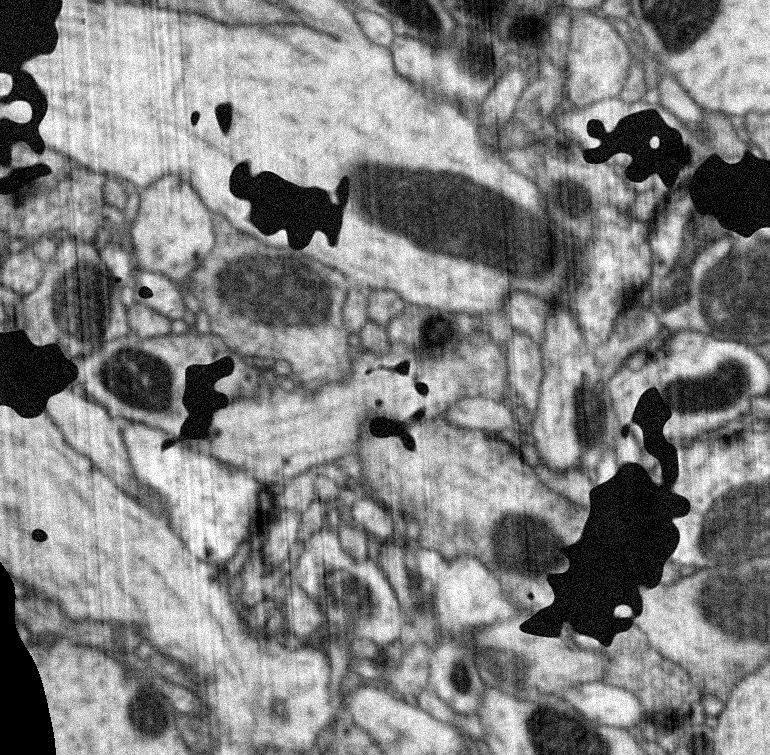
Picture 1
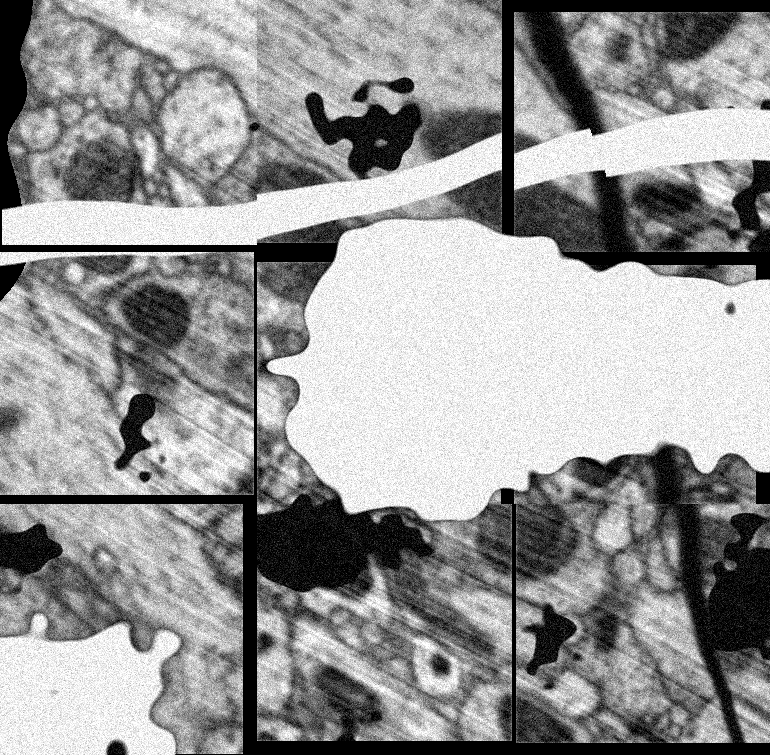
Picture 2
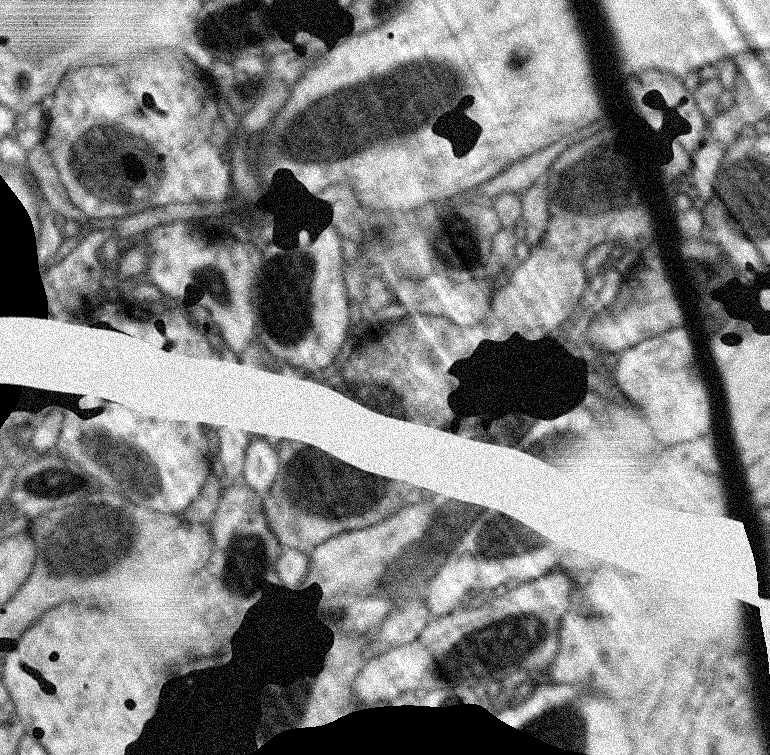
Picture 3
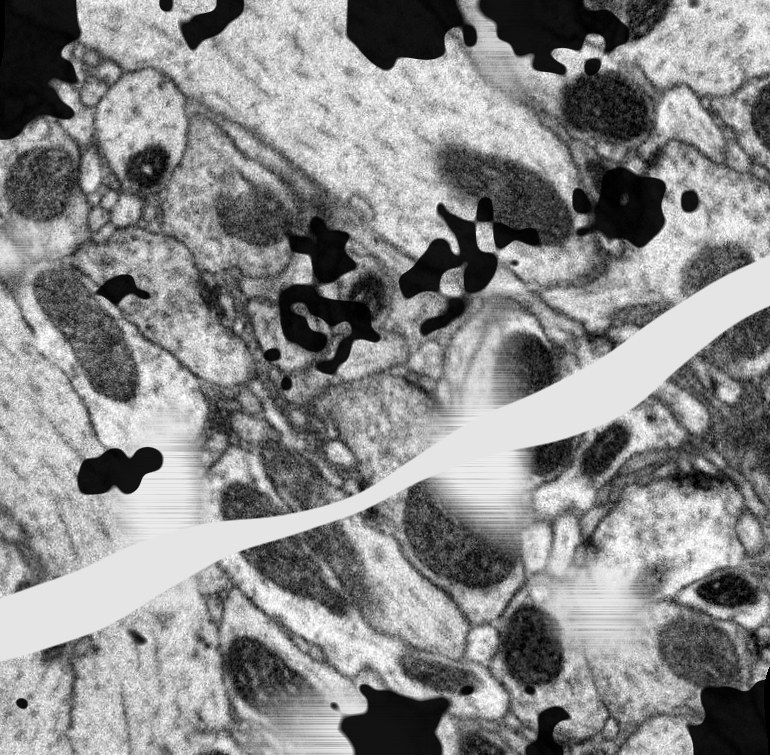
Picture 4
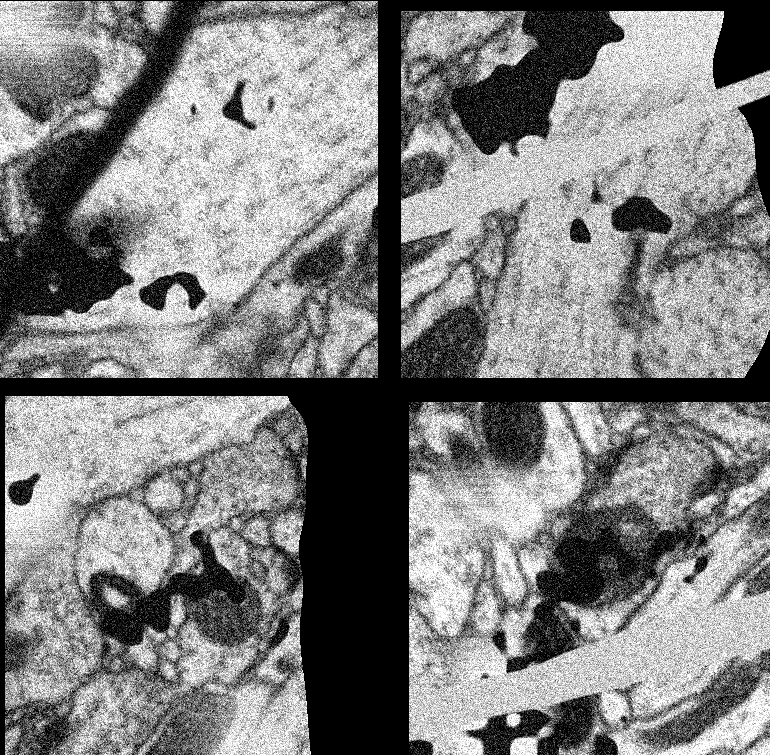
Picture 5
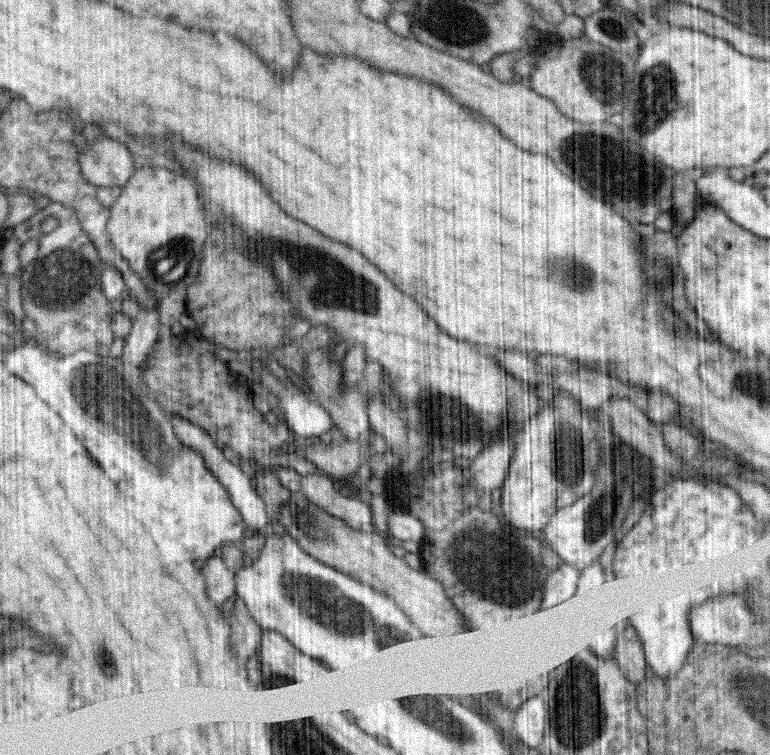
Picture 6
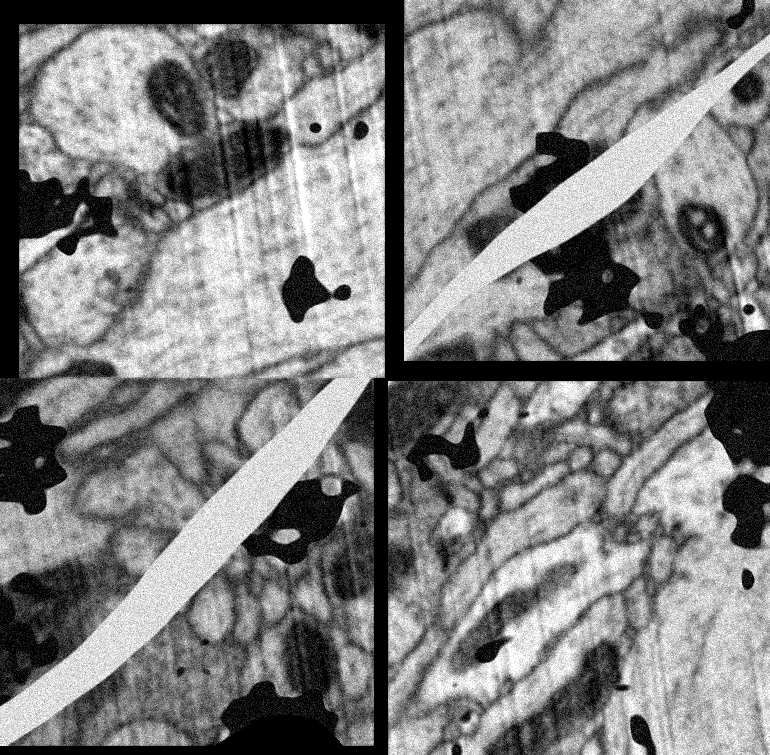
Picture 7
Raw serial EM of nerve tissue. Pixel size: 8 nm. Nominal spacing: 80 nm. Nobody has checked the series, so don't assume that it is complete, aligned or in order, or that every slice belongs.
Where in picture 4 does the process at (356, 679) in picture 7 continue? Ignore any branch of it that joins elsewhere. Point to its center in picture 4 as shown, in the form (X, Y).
(482, 642)

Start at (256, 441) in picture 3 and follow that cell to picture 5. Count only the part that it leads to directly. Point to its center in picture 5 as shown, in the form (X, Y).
(534, 562)

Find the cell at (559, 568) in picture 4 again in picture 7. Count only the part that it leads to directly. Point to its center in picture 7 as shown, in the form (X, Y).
(276, 599)

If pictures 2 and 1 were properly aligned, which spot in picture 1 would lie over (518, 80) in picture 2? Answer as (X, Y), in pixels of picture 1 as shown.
(451, 123)

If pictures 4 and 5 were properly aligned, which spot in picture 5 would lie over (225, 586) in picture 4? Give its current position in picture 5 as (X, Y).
(474, 263)

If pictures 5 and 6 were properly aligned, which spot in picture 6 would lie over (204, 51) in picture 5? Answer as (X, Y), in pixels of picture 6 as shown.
(417, 94)

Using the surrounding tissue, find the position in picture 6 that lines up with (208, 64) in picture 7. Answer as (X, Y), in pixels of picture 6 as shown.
(618, 72)

